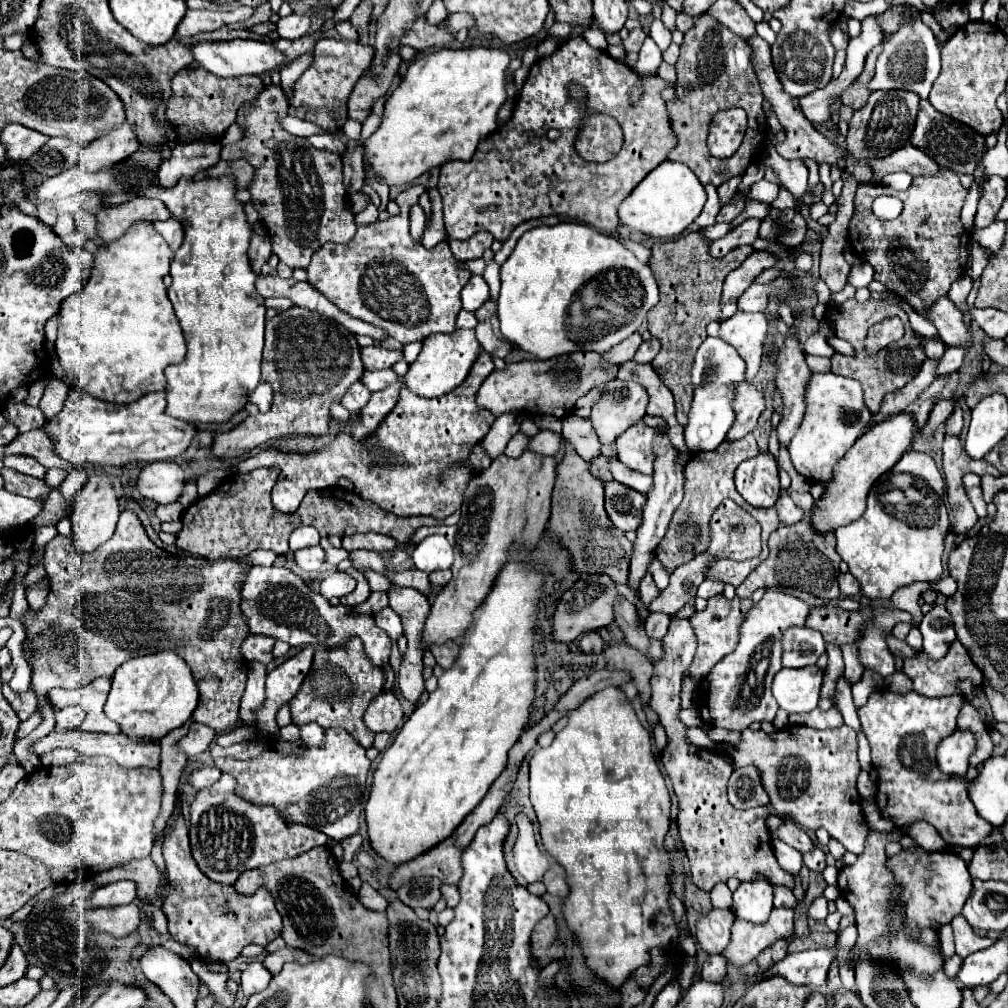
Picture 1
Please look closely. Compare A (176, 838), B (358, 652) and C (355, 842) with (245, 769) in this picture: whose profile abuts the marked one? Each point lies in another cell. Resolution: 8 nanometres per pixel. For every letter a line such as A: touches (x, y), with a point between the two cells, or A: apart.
A: apart
B: touches (348, 734)
C: touches (348, 837)

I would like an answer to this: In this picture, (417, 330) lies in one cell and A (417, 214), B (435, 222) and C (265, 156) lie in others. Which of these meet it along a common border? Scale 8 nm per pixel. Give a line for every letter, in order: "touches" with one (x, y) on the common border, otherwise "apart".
A: touches (409, 223)
B: touches (432, 247)
C: touches (332, 242)

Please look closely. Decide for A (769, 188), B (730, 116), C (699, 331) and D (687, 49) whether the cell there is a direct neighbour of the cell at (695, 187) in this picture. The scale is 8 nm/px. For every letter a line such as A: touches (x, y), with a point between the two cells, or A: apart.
A: apart
B: apart
C: touches (668, 240)
D: touches (689, 169)

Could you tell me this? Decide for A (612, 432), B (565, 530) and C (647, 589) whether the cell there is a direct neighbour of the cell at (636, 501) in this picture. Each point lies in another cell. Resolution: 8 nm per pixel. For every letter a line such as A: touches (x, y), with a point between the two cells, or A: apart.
A: apart
B: touches (606, 511)
C: apart

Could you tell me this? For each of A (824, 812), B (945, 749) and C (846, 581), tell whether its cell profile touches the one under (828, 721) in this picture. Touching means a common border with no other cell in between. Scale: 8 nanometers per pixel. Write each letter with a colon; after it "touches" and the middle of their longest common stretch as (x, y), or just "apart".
A: touches (815, 727)
B: apart
C: apart

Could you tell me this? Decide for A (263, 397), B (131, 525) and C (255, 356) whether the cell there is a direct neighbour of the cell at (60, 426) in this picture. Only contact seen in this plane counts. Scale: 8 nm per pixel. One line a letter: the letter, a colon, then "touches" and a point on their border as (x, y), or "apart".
A: apart
B: apart
C: touches (172, 415)

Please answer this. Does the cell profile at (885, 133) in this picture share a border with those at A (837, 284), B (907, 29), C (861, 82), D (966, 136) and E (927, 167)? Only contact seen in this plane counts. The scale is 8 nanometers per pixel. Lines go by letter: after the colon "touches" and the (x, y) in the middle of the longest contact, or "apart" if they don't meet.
A: touches (854, 177)
B: touches (899, 89)
C: touches (866, 103)
D: touches (915, 120)
E: touches (885, 158)

